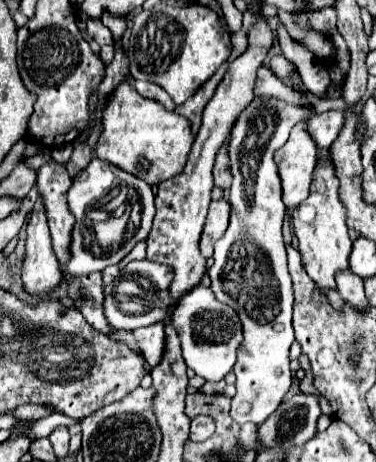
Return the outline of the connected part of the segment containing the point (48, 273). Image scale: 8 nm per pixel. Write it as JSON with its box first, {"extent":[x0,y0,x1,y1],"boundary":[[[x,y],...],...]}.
{"extent":[21,199,63,295],"boundary":[[[37,199],[27,221],[27,245],[21,265],[21,281],[29,295],[53,293],[63,281],[59,261],[51,247],[51,235],[47,231],[47,217],[41,199]]]}

